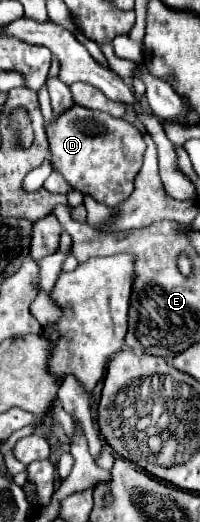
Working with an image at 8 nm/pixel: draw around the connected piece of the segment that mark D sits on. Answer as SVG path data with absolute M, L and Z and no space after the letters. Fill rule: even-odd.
M48 78L48 90L54 116L60 116L66 108L70 108L46 128L54 168L64 174L72 188L90 194L104 206L118 206L132 194L134 180L142 168L146 142L140 130L122 118L108 116L106 112L96 112L94 120L92 110L74 106L68 86L58 78Z

